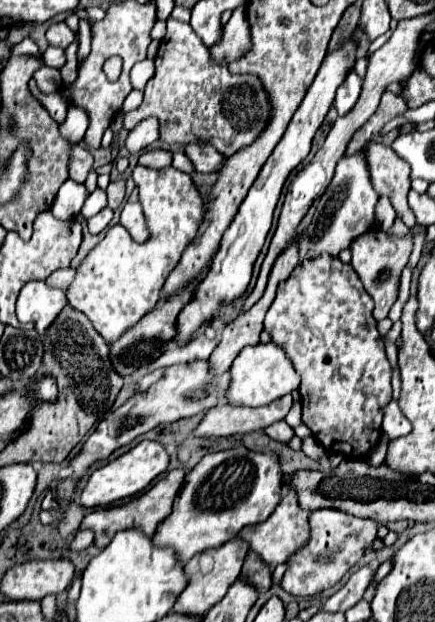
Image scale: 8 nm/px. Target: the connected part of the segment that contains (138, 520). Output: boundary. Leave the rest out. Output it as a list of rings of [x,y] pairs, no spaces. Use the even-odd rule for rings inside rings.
[[[173,469],[173,471],[169,471],[161,481],[157,481],[149,491],[145,491],[143,495],[131,499],[129,503],[125,503],[125,505],[115,505],[115,507],[101,507],[101,509],[91,511],[89,515],[83,517],[79,531],[85,531],[85,529],[93,531],[93,533],[95,533],[93,545],[99,547],[99,549],[105,549],[105,547],[109,545],[109,541],[113,539],[113,535],[115,535],[117,531],[123,531],[123,529],[139,529],[139,531],[143,531],[147,537],[151,537],[153,531],[155,531],[155,527],[157,527],[157,523],[159,523],[163,517],[167,517],[167,515],[171,513],[173,497],[175,497],[175,493],[177,493],[179,487],[181,487],[183,477],[185,477],[185,471],[183,471],[183,469]]]

